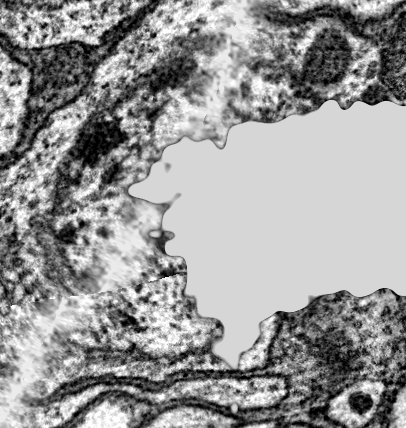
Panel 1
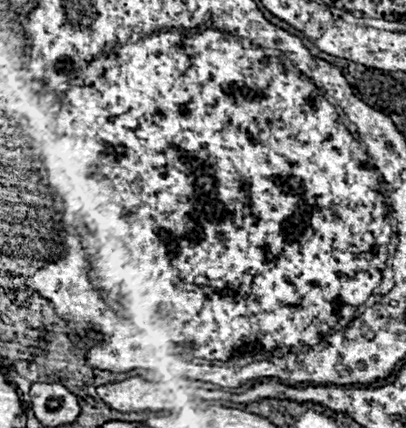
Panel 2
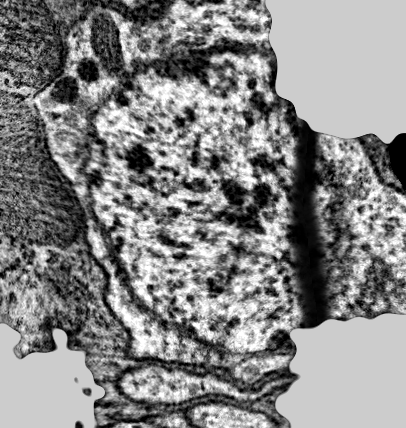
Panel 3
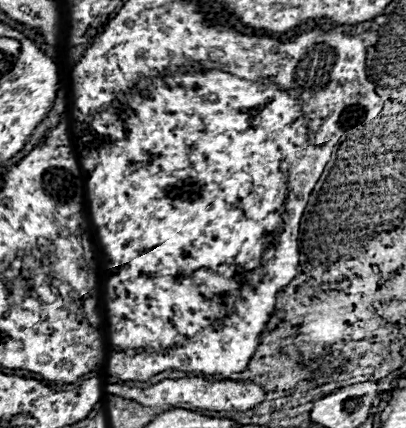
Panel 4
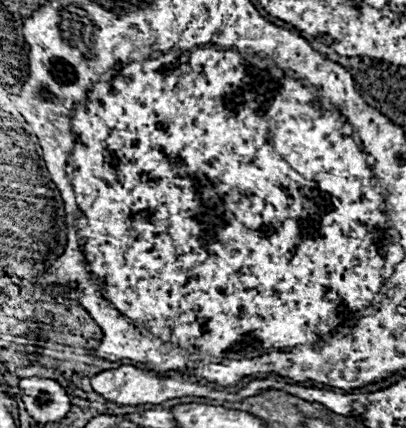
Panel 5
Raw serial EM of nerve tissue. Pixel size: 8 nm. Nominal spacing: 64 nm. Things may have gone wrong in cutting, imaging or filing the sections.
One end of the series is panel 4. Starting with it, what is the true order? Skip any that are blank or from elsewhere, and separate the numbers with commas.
4, 1, 3, 5, 2

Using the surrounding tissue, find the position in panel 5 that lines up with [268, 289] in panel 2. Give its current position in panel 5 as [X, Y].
[275, 293]

